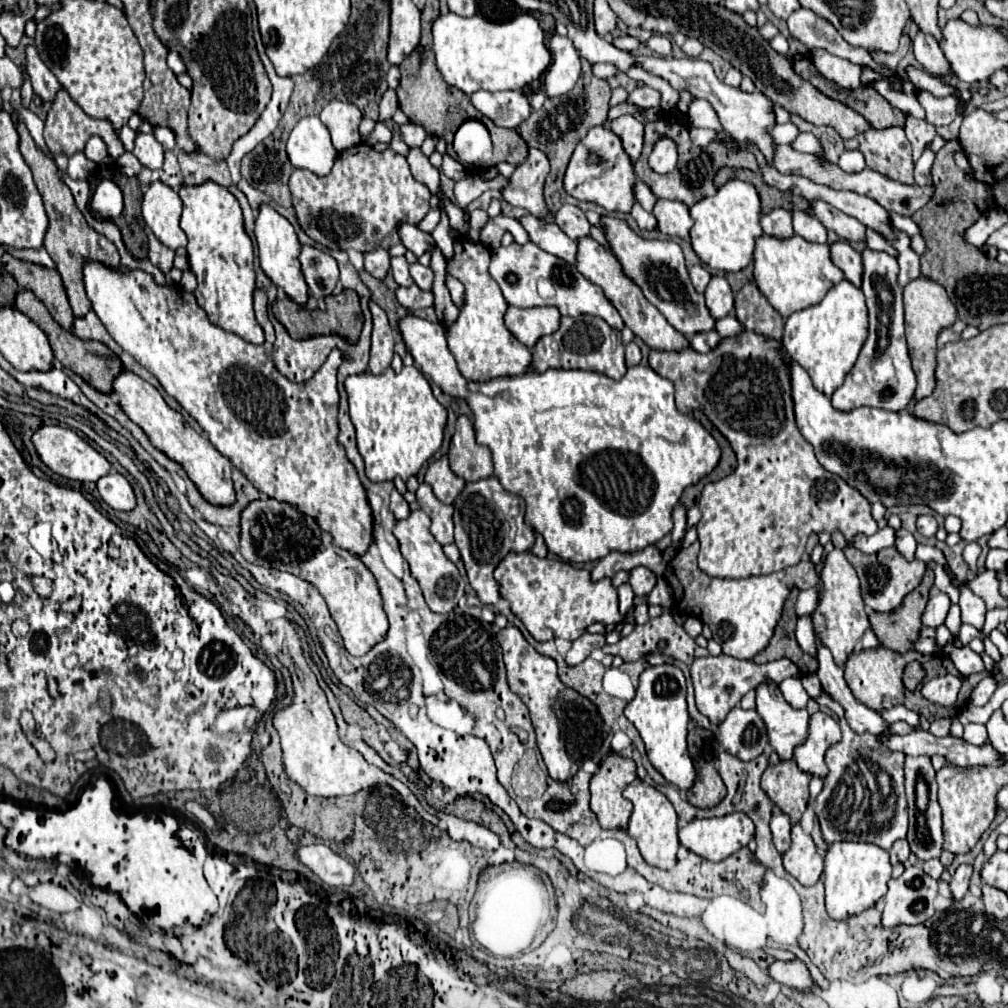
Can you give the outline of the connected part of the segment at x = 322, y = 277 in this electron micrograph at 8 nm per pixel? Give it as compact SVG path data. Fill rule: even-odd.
M302 245L300 253L302 273L306 285L314 297L328 297L332 295L338 283L338 263L328 252L312 246Z

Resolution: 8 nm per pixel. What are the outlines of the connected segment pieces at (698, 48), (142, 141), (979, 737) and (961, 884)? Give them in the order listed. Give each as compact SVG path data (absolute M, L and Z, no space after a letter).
M686 39L686 43L682 45L682 51L688 55L688 57L700 57L700 53L704 51L704 45L698 41L698 39Z
M138 133L134 141L134 151L132 151L140 163L148 169L160 169L164 161L164 149L160 141L154 137L154 133Z
M968 723L964 727L964 741L972 743L972 745L984 745L988 741L988 733L986 733L986 725L978 725L978 723Z
M960 865L960 867L956 869L956 873L952 875L950 889L952 889L954 899L962 899L962 897L966 895L968 883L970 883L970 877L972 877L972 871L974 871L972 865Z

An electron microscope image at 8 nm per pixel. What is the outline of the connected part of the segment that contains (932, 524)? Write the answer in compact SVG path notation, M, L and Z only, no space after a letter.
M920 515L918 521L916 521L916 527L918 527L918 533L924 535L924 537L932 537L938 529L936 519L932 515Z

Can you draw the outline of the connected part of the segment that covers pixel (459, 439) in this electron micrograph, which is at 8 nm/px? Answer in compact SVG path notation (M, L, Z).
M460 415L456 421L456 431L448 449L450 469L466 479L476 481L492 475L492 457L488 447L478 445L472 429L472 421L466 415Z

